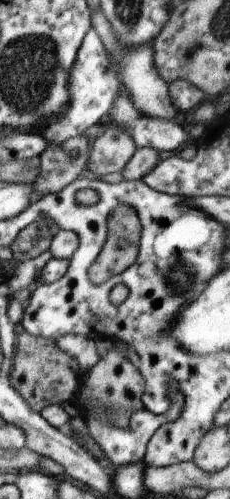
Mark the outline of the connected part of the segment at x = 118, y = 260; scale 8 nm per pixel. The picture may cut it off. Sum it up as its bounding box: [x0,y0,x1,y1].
[88,206,140,284]

